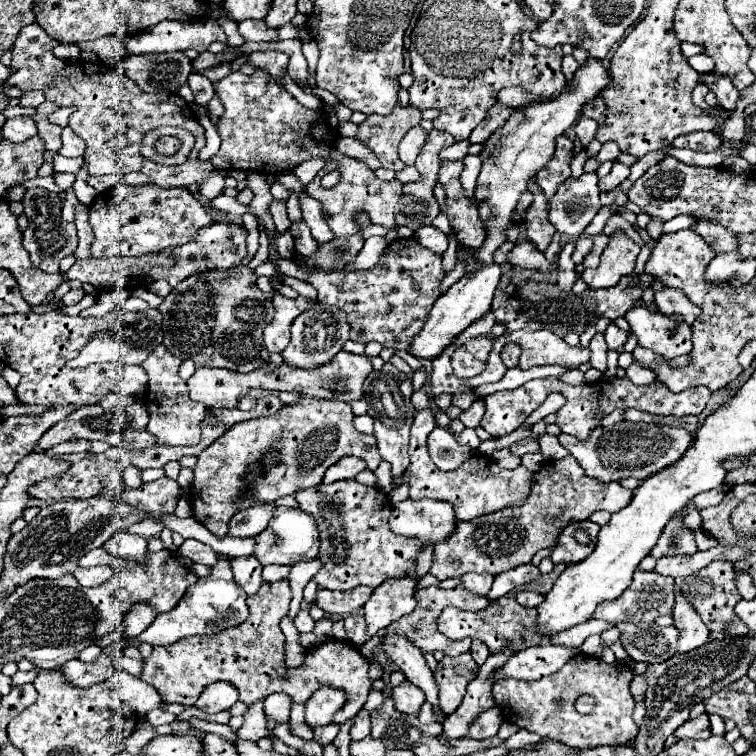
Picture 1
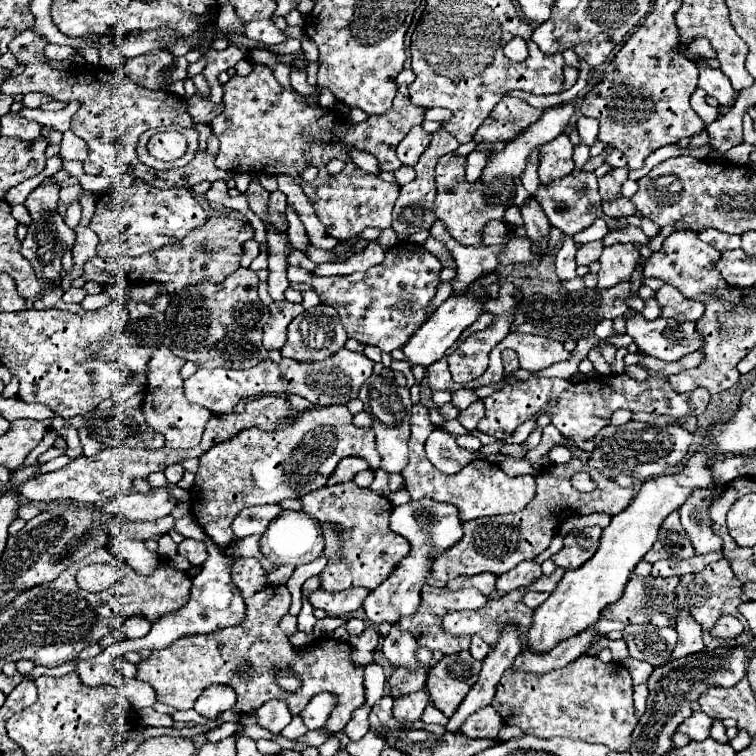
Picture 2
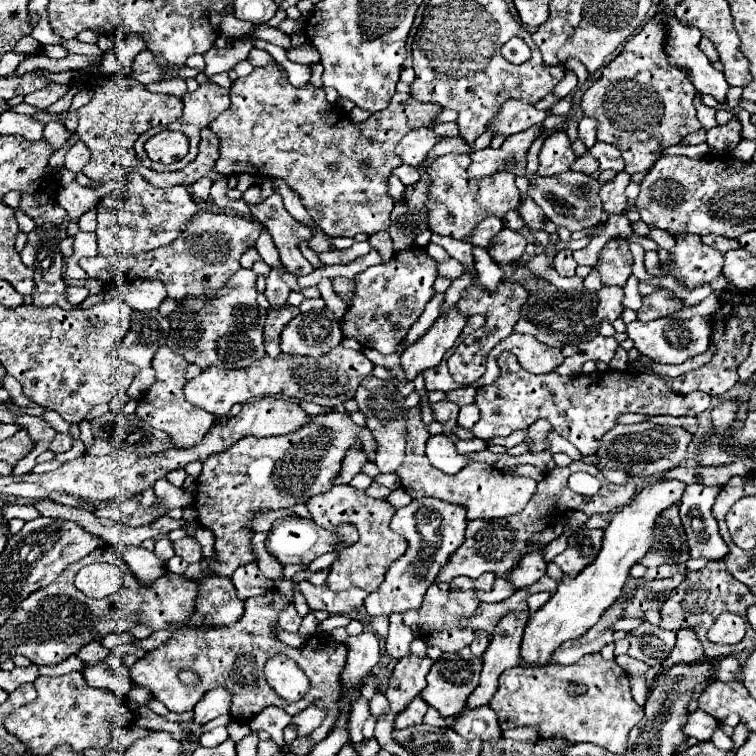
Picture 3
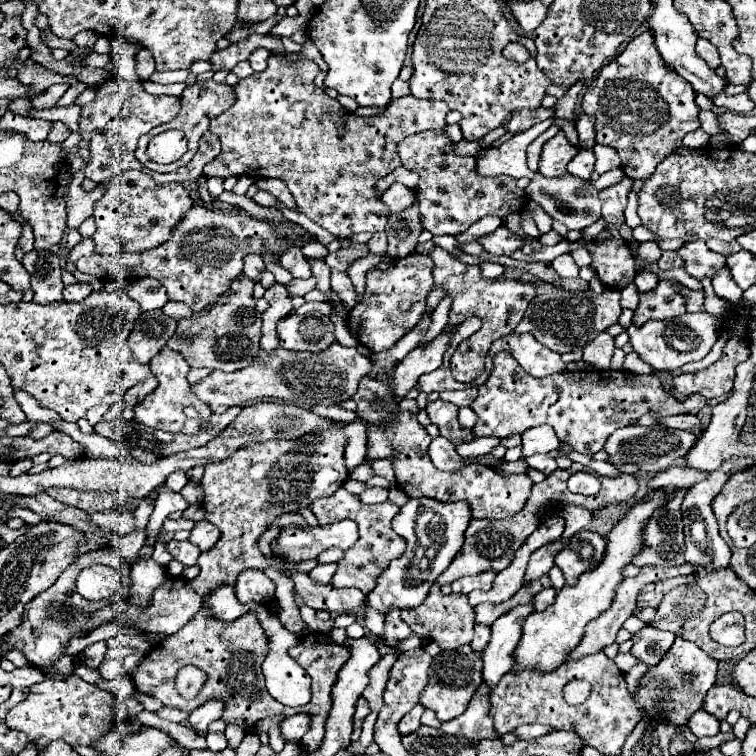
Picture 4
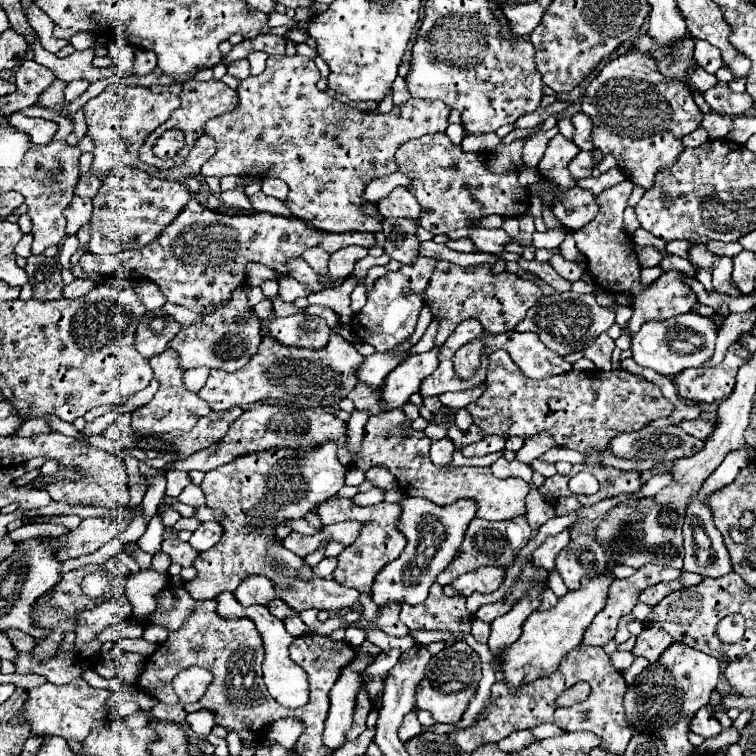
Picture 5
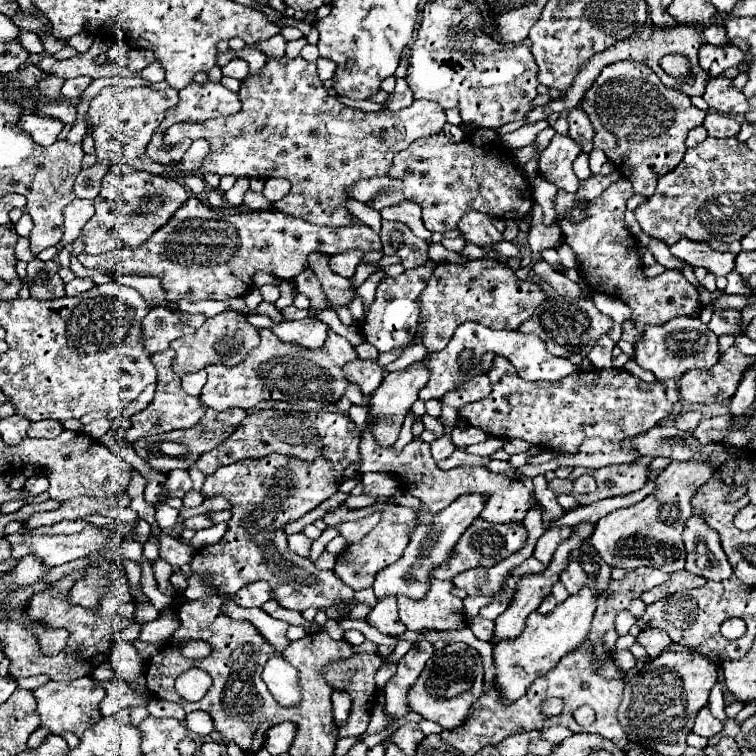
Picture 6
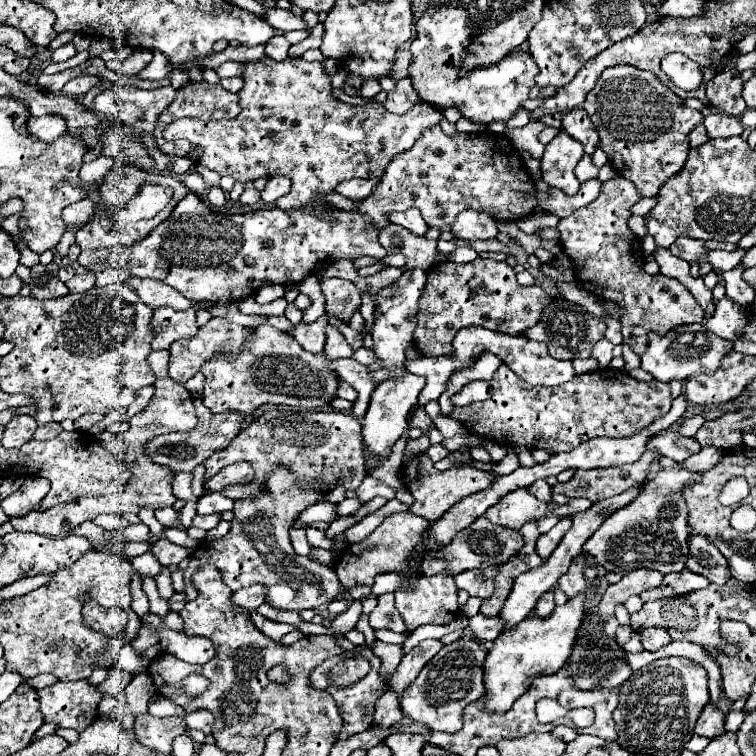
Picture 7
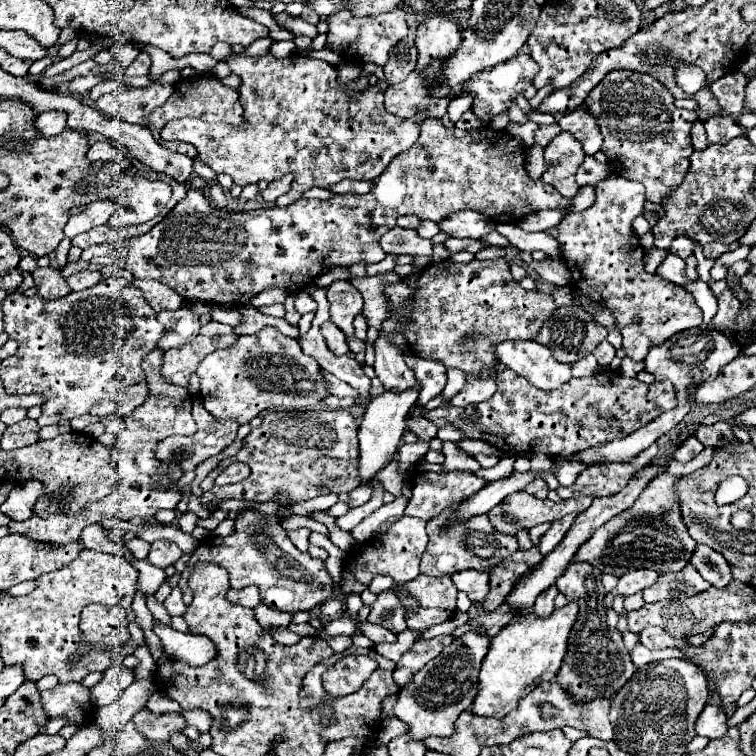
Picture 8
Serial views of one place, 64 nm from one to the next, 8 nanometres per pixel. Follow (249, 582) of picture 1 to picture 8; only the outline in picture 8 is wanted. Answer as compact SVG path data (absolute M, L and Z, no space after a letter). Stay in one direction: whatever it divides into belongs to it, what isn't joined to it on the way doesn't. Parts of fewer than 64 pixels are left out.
M258 588L230 590L230 592L228 592L228 600L232 600L234 604L240 604L240 606L246 606L246 608L256 608L256 606L262 602Z

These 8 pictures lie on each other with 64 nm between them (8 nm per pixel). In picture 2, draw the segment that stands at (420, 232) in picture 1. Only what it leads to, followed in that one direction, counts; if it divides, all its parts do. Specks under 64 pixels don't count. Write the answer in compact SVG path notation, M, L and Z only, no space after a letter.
M428 236L428 240L424 242L424 248L428 250L428 252L432 252L440 262L442 262L442 266L454 266L454 260L450 258L450 252L448 252L448 248L444 246L444 242L440 242L440 240L436 240L434 236Z

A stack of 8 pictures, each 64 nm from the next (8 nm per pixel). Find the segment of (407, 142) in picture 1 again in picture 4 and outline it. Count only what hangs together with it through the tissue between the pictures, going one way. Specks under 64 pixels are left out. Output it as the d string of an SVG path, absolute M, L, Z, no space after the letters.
M424 130L404 138L396 152L402 164L420 174L420 184L416 186L420 200L422 224L432 234L450 234L458 236L468 230L480 218L494 214L504 218L508 212L520 212L526 206L524 190L516 186L516 180L510 176L482 178L476 170L476 158L454 154L448 144L452 140L440 130Z

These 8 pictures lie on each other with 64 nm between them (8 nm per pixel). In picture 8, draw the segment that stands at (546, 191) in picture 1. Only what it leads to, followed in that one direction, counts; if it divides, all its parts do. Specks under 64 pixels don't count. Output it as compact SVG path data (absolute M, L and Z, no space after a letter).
M560 132L544 148L546 172L542 180L552 184L566 198L576 196L580 186L576 184L574 174L576 174L576 168L582 164L584 156L586 154L582 150L582 144L570 132Z

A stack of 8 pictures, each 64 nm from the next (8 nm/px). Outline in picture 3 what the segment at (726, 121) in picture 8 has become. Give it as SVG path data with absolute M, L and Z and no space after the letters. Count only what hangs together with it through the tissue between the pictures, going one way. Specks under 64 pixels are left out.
M696 94L696 96L694 96L694 106L696 106L696 110L698 110L698 120L700 120L700 124L704 126L704 130L716 126L716 118L714 118L716 114L712 114L712 112L716 112L716 110L702 104L702 94Z

